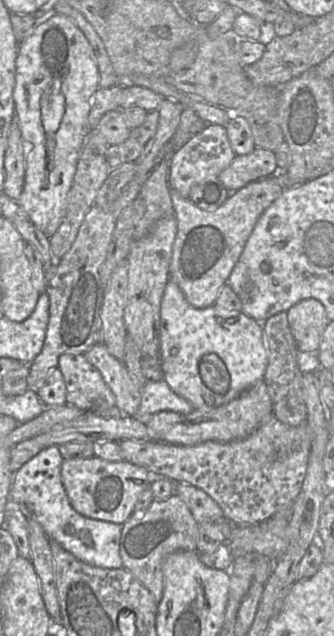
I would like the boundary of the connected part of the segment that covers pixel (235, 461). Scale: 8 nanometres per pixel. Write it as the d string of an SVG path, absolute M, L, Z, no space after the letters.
M275 417L242 440L207 441L182 446L155 440L119 442L123 461L164 476L173 483L185 483L207 493L233 525L263 522L278 512L290 510L298 498L308 468L313 434L306 424L289 426Z

